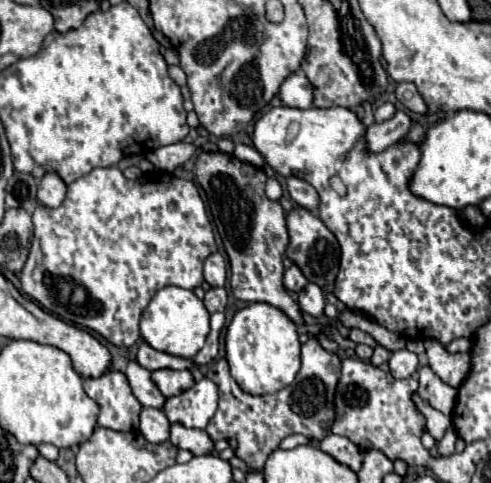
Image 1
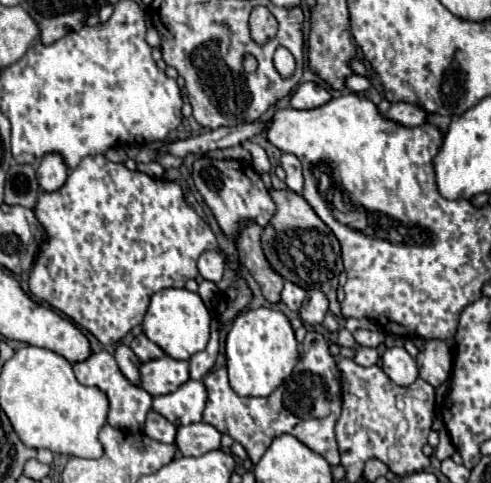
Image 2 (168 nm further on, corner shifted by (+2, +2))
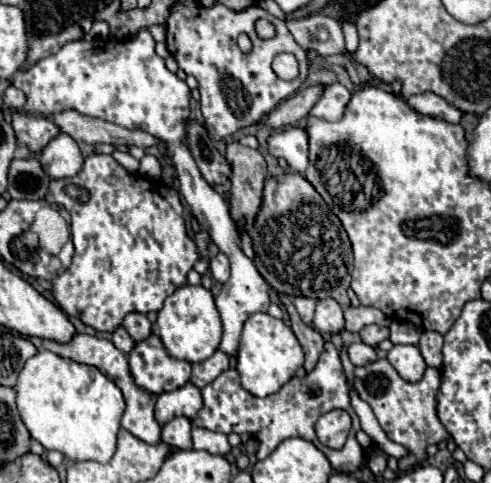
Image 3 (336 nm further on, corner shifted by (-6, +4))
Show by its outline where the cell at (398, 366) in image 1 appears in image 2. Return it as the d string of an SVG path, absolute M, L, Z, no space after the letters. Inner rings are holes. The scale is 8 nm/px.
M404 347L386 349L386 353L382 355L382 369L400 387L412 385L418 377L416 361L406 353Z

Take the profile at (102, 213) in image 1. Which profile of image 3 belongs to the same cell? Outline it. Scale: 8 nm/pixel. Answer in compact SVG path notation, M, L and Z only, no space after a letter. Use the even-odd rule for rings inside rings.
M92 153L84 159L84 167L78 175L64 181L52 181L46 195L48 203L62 205L72 217L72 241L74 257L70 267L52 281L52 295L60 309L68 315L76 315L82 323L94 327L100 333L114 333L128 313L150 313L160 311L164 299L176 289L188 285L188 271L200 261L198 247L188 235L184 205L180 193L174 187L166 187L156 181L146 181L138 173L124 169L112 155ZM76 185L88 191L88 201L78 201L70 197L64 187Z

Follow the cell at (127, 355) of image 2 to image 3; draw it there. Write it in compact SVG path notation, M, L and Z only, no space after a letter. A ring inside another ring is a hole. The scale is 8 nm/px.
M118 327L114 333L112 333L112 343L122 351L122 353L130 353L134 349L134 339L124 331L124 327Z

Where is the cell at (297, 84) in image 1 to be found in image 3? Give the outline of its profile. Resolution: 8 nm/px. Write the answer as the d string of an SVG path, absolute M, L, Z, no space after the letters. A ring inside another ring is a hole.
M340 83L324 85L324 93L318 99L318 103L312 107L310 115L322 117L322 119L328 119L328 121L336 121L344 113L344 107L346 107L350 97L352 97L352 93Z

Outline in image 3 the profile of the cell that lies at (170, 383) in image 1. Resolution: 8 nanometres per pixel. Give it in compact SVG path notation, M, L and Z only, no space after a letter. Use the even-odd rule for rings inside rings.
M156 335L138 343L128 355L134 381L156 395L180 389L190 381L190 363L170 357Z

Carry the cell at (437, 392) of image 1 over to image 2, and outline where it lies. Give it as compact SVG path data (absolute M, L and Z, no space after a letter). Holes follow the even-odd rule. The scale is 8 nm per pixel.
M426 339L424 349L416 355L416 363L420 369L420 377L428 381L434 389L438 389L452 371L452 349L446 341Z

